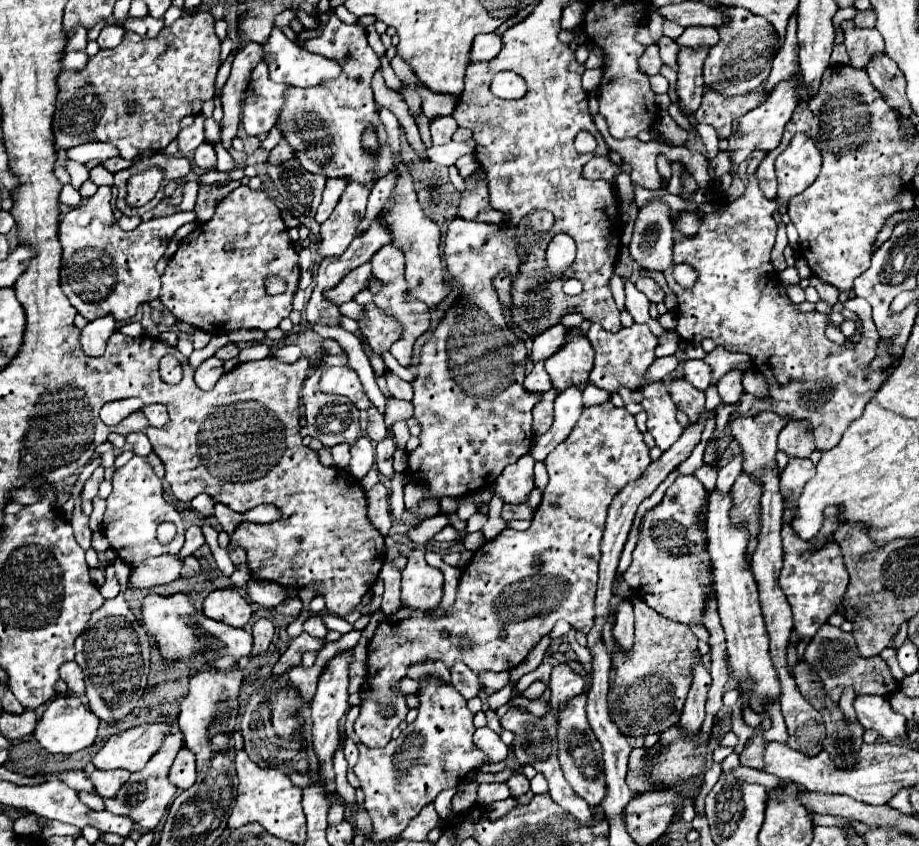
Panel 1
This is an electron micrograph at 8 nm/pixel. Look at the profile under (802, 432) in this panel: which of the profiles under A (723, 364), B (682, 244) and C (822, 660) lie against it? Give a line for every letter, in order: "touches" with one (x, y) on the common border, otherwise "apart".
A: apart
B: touches (811, 428)
C: apart

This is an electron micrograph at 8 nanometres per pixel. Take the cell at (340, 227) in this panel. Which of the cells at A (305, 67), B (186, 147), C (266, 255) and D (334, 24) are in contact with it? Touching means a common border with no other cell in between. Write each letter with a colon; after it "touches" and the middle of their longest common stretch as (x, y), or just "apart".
A: apart
B: apart
C: apart
D: touches (359, 182)

